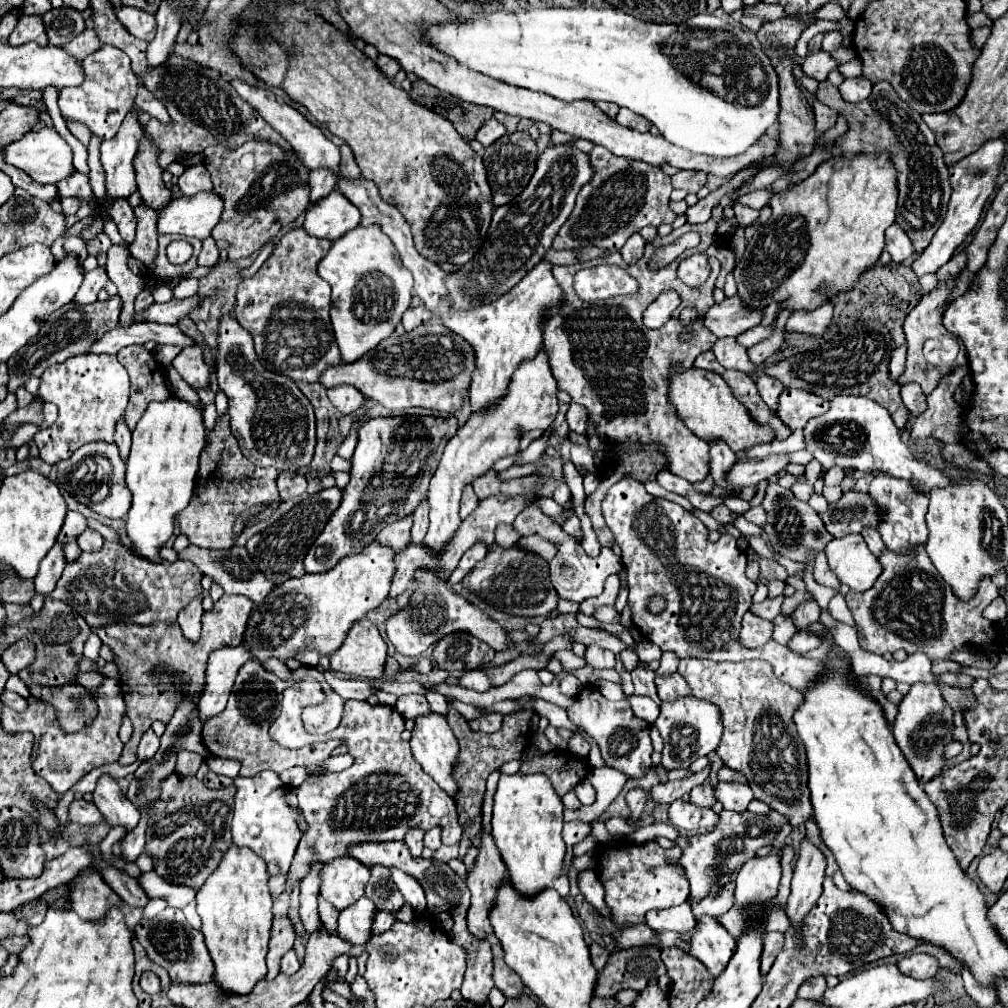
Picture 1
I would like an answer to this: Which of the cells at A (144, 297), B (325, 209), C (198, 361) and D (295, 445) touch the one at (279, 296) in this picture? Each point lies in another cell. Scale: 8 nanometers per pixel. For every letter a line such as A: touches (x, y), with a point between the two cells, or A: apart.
A: apart
B: touches (314, 236)
C: apart
D: touches (256, 352)

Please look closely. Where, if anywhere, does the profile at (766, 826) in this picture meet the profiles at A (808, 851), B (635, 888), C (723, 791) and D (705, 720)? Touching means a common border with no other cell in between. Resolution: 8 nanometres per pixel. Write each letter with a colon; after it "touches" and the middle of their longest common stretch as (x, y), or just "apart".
A: apart
B: touches (684, 869)
C: touches (735, 812)
D: apart

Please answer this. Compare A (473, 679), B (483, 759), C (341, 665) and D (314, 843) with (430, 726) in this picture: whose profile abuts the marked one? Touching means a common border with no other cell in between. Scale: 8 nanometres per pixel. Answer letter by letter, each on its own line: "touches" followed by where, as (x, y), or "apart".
A: apart
B: touches (457, 757)
C: apart
D: touches (427, 773)

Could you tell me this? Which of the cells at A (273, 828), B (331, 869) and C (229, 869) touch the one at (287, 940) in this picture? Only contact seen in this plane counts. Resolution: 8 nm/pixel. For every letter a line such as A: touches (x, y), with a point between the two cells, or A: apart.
A: apart
B: apart
C: touches (267, 948)

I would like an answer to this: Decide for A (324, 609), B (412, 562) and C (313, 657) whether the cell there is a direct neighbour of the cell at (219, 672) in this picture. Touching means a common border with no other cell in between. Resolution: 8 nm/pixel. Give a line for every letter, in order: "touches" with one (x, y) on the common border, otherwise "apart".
A: touches (249, 650)
B: apart
C: apart

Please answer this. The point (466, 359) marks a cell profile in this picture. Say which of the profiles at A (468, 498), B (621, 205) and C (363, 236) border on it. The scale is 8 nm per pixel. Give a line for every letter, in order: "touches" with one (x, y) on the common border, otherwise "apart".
A: apart
B: apart
C: touches (368, 350)

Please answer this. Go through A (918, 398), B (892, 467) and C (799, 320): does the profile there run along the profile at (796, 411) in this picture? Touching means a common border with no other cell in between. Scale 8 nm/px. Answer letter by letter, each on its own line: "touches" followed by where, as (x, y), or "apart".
A: apart
B: touches (819, 415)
C: apart

